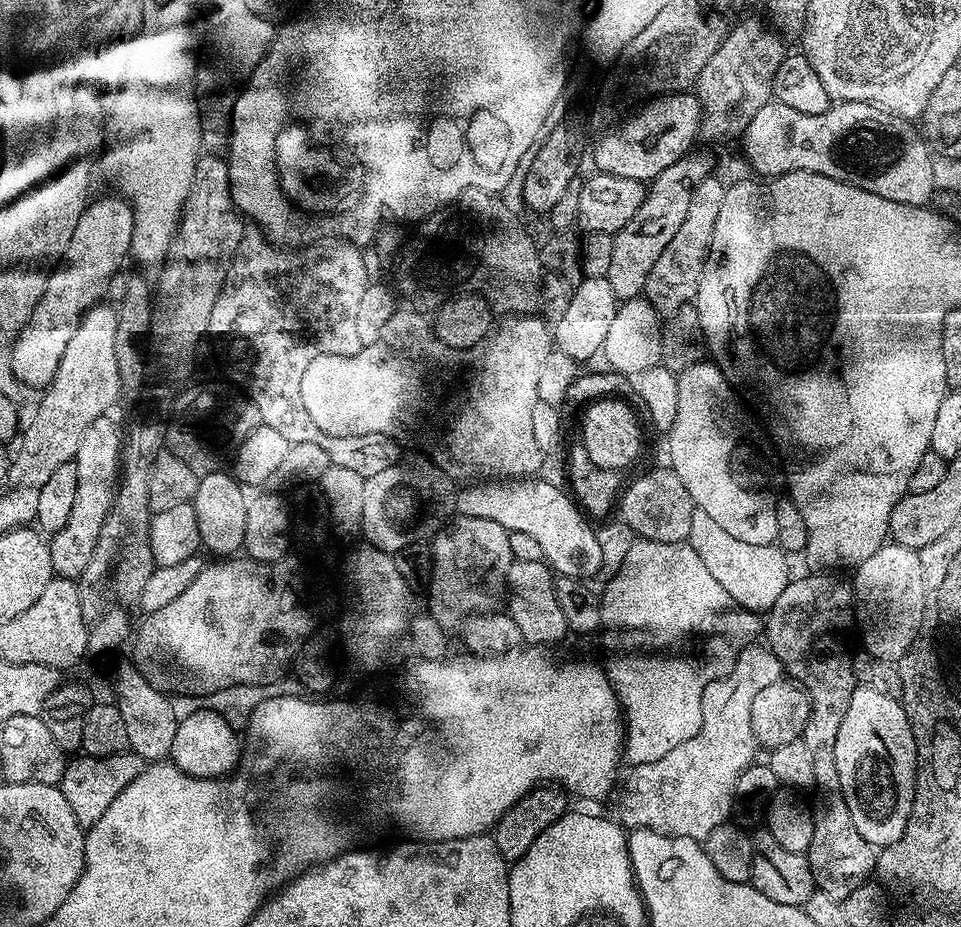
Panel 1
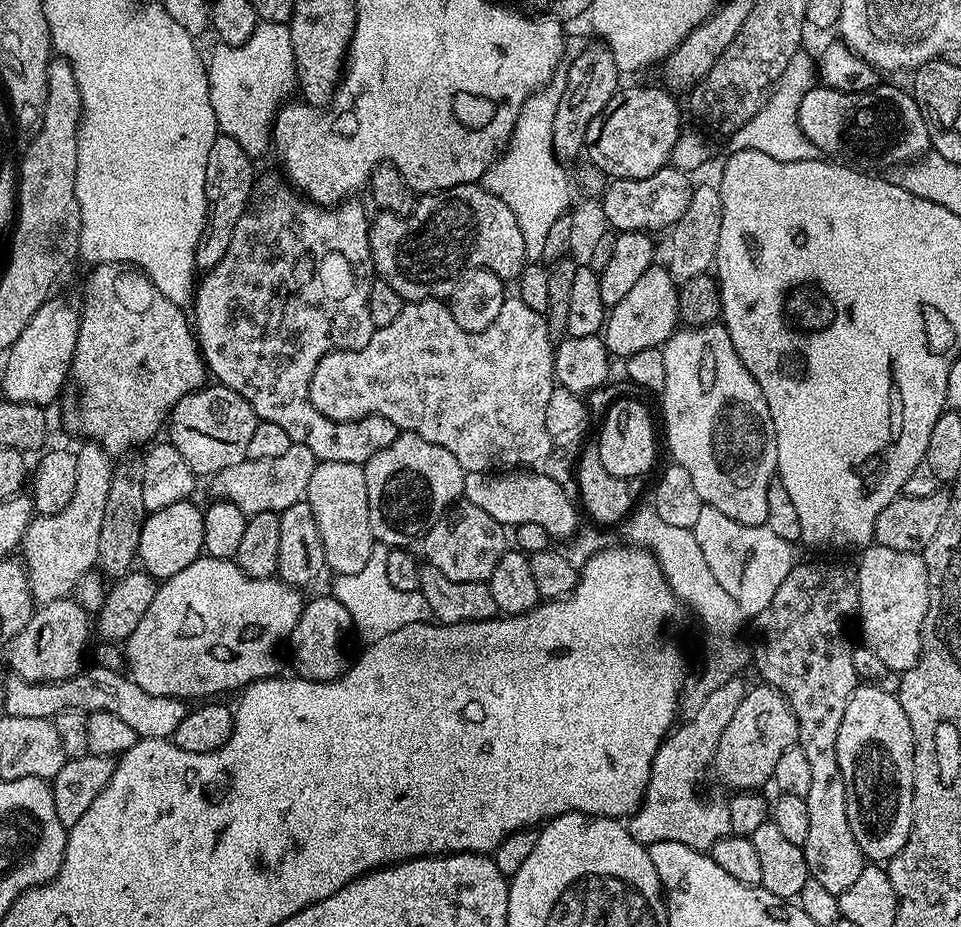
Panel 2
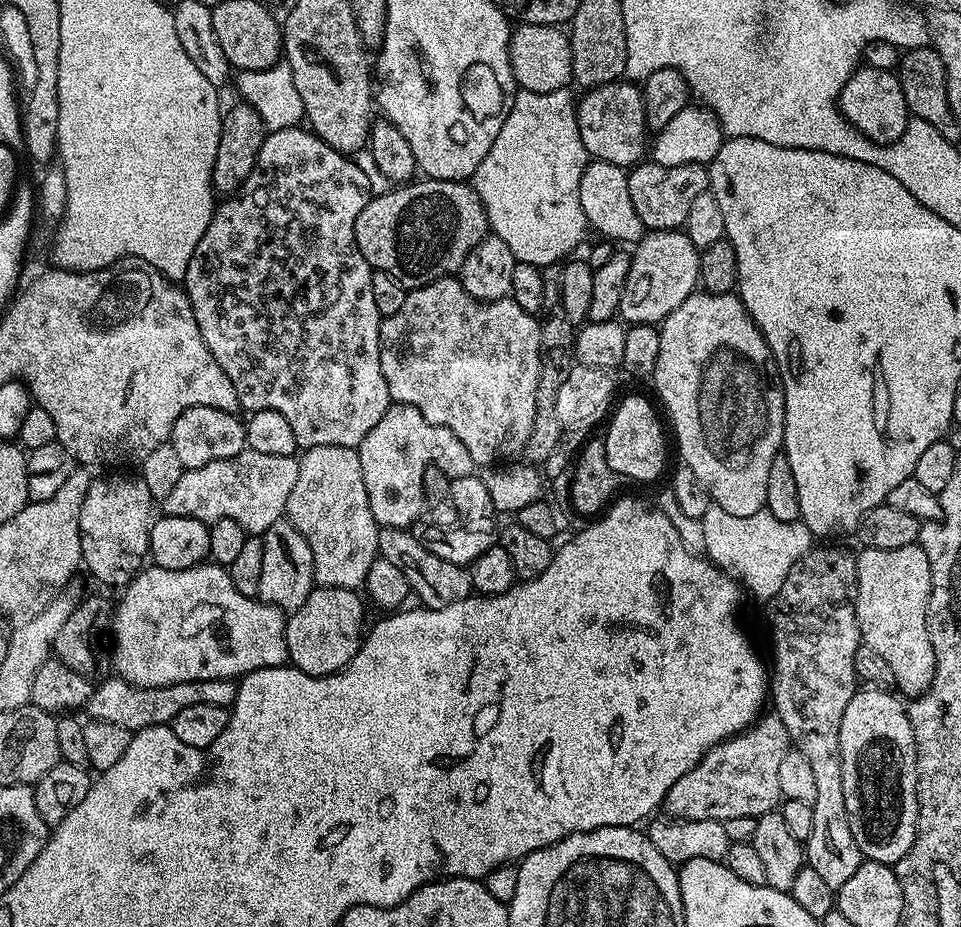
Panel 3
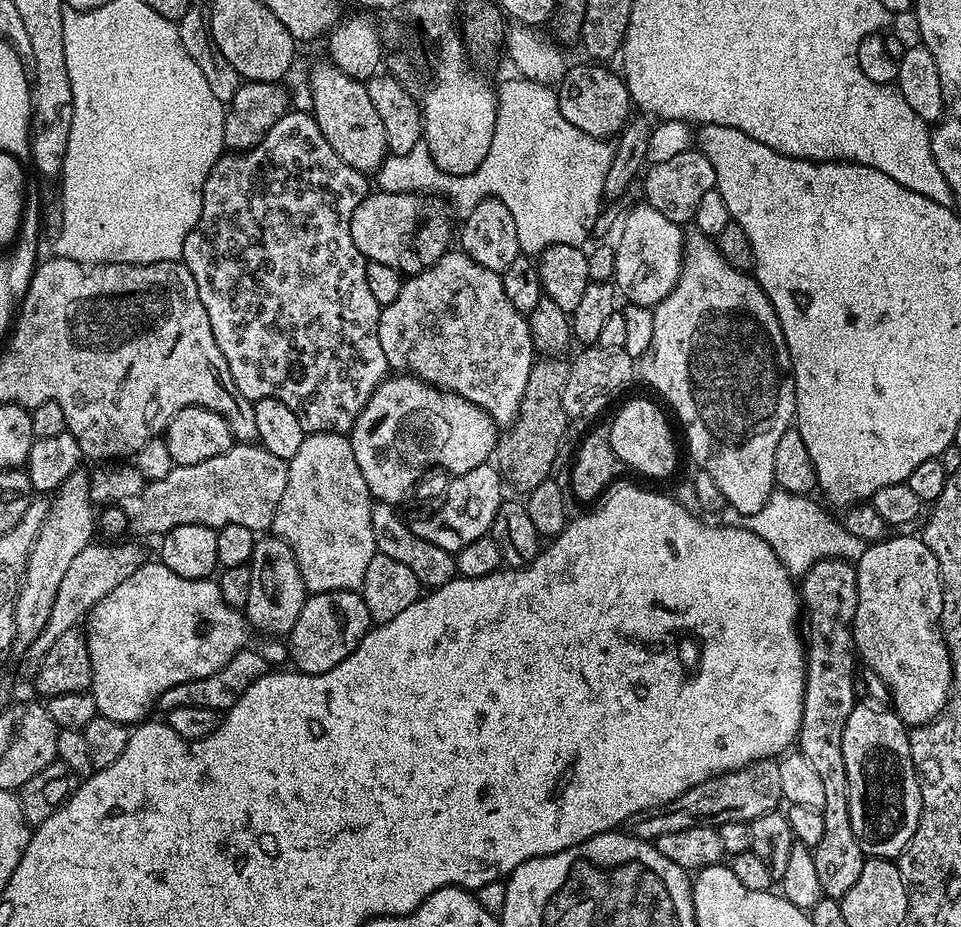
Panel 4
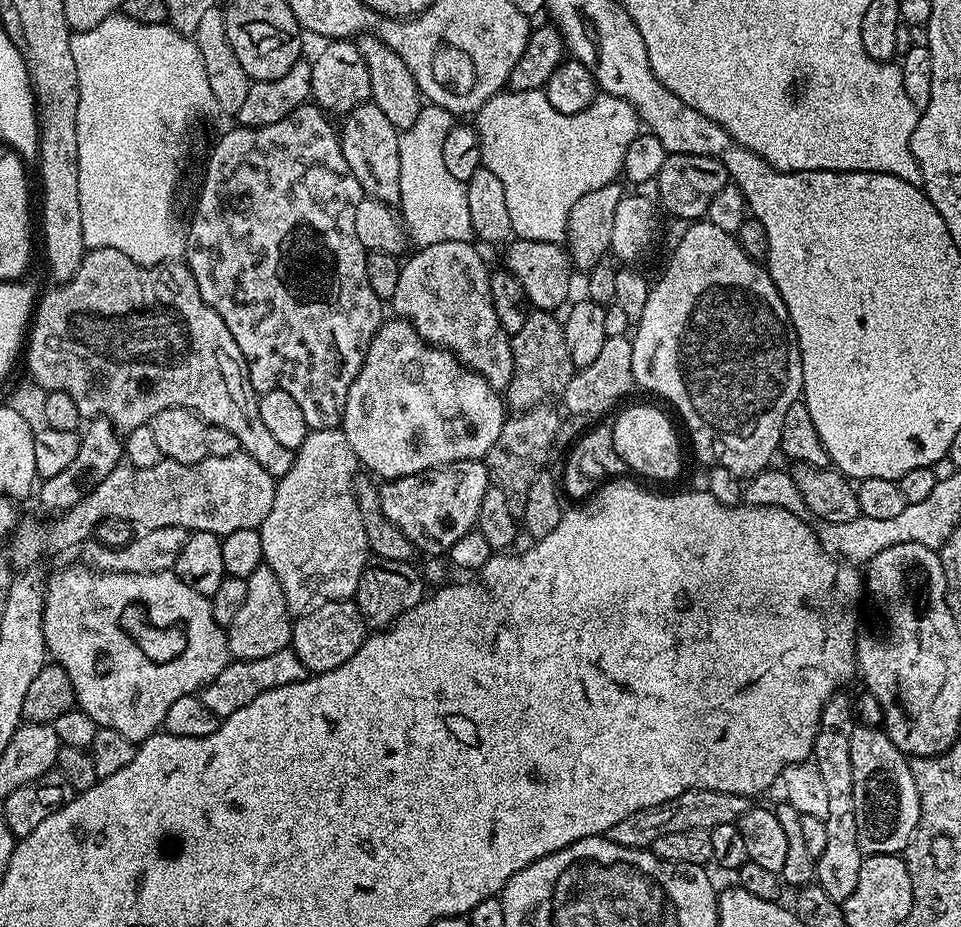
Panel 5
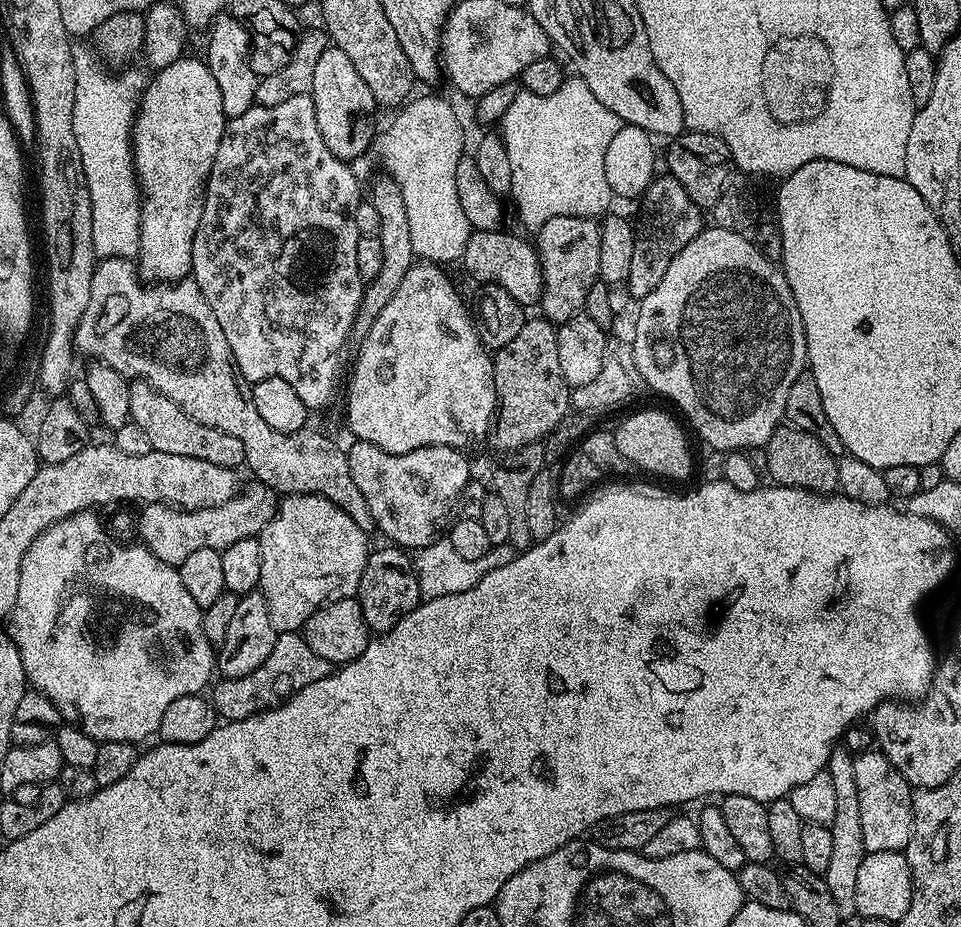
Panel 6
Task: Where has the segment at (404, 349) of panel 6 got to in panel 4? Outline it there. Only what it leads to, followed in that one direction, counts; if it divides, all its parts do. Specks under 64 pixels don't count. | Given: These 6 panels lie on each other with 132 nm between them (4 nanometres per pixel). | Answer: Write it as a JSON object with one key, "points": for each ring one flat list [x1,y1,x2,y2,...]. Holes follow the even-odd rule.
{"points":[[392,374,377,386,366,406,361,408,350,429,350,439,354,462,358,462,362,478,366,478,366,486,373,501,396,506,399,500,407,498,416,479,435,464,441,464,452,476,461,476,466,474,466,470,474,470,474,466,489,463,497,444,498,428,481,408,466,402,461,396,445,392,443,388,435,388,415,376]]}

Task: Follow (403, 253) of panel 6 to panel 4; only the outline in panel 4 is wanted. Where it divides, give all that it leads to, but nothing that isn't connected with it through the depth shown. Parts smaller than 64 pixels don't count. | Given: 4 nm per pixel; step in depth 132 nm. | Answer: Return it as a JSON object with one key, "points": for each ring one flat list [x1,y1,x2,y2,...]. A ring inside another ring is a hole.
{"points":[[325,62,311,69,309,86,314,100,311,115,316,117,318,130,322,130,322,138,330,142,334,154,338,154,346,166,354,166,354,170,365,174,375,173,389,151,386,130,382,130,374,102,370,102,367,83,355,80,350,74,338,70,335,64]]}

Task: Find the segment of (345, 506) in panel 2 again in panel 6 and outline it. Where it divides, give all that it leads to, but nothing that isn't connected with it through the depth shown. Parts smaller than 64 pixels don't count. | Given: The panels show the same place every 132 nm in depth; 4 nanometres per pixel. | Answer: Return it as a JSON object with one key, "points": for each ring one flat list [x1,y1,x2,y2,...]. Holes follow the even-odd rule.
{"points":[[285,495,258,539,262,550,262,578,258,590,266,598,270,622,277,633,300,632,304,623,324,604,332,600,347,600,359,593,362,570,370,551,369,537,360,529,358,522,346,514,346,510,334,506,334,502,325,496]]}

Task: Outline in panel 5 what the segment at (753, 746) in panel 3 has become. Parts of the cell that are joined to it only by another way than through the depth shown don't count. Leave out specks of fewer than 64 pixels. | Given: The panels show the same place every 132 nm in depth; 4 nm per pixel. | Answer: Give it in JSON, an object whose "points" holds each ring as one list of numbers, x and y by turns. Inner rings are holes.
{"points":[[686,790,686,794,678,794,678,798,670,798,658,806,646,806,646,810,634,810,627,818,622,818,606,834,609,844,626,846,630,850,651,849,658,838,678,830,702,830,711,829,714,826,726,826,734,824,750,806,749,797,719,792,718,790]]}

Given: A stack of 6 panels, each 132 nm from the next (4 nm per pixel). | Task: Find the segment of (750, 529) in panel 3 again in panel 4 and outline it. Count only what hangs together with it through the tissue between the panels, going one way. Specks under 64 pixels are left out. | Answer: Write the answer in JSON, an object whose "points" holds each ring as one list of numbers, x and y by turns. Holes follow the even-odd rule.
{"points":[[773,491,758,514,743,517,743,527,749,528,758,538,766,541,774,550,785,570,790,574,795,568,808,572,819,560,840,559,855,562,864,552,865,541,854,538,844,529,843,523,823,512,812,501,811,495,791,496,788,492]]}

